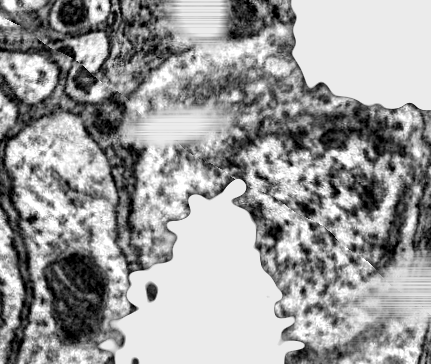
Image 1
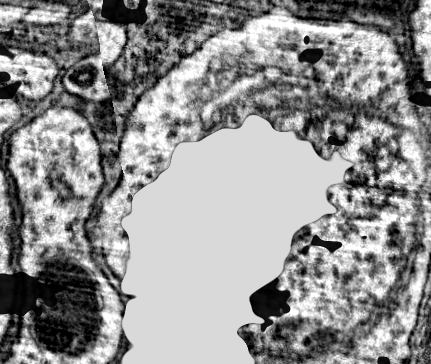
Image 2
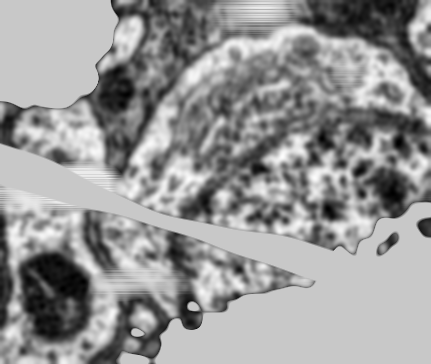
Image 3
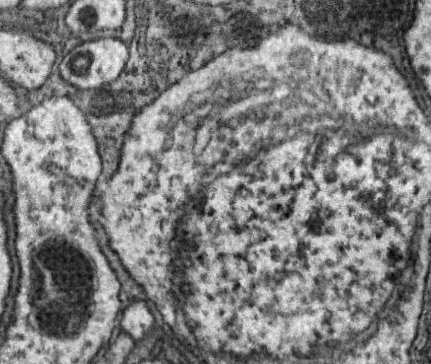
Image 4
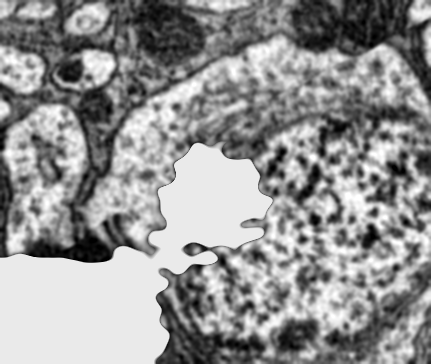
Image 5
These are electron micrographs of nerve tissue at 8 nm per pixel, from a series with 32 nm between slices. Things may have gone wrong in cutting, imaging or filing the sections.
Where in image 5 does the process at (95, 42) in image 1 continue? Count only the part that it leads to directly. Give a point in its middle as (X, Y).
(87, 69)

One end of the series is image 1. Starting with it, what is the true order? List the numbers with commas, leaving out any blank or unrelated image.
1, 3, 4, 2, 5

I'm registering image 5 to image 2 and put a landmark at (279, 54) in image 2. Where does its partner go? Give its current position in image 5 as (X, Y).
(279, 79)

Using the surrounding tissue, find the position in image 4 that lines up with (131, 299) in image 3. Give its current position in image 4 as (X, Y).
(129, 291)

